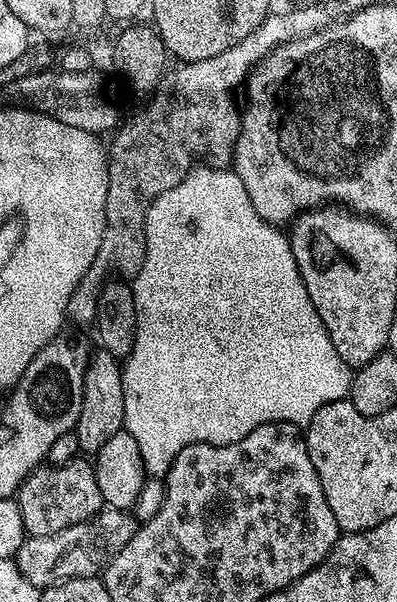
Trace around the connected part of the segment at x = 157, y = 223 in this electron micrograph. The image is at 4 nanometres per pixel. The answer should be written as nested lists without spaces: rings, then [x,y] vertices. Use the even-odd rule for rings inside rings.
[[[210,165],[192,166],[181,182],[173,185],[173,189],[161,193],[161,197],[149,205],[145,225],[149,225],[149,281],[141,281],[141,299],[135,303],[137,311],[141,311],[137,313],[137,333],[133,337],[133,349],[127,354],[122,369],[125,393],[123,425],[141,449],[141,459],[148,476],[165,477],[177,453],[191,444],[229,445],[249,437],[253,429],[266,423],[310,423],[317,409],[332,401],[331,386],[335,383],[335,371],[331,363],[337,369],[344,364],[341,356],[333,349],[333,341],[329,341],[329,333],[313,301],[309,301],[309,289],[305,289],[305,281],[297,269],[290,238],[284,232],[282,235],[278,226],[263,222],[257,209],[253,209],[253,201],[249,201],[249,193],[245,193],[245,185],[241,185],[241,177],[237,177],[233,169]]]

